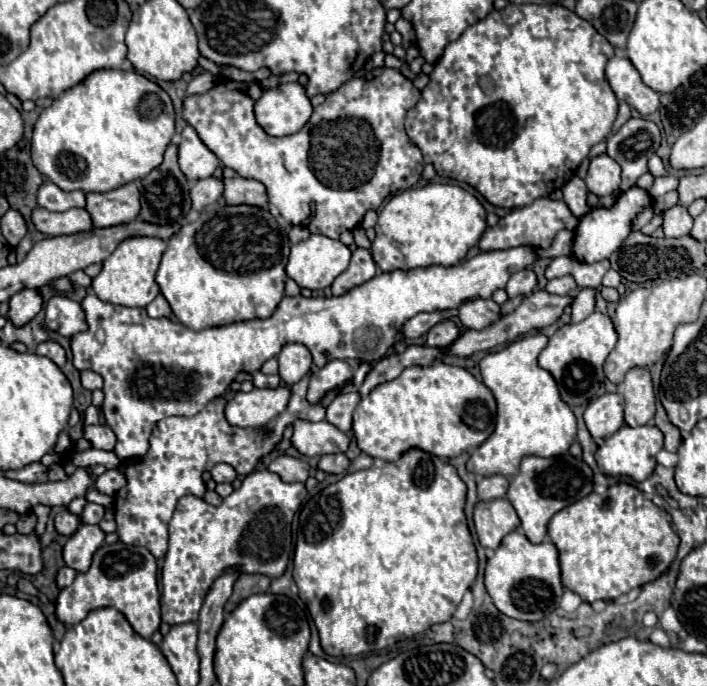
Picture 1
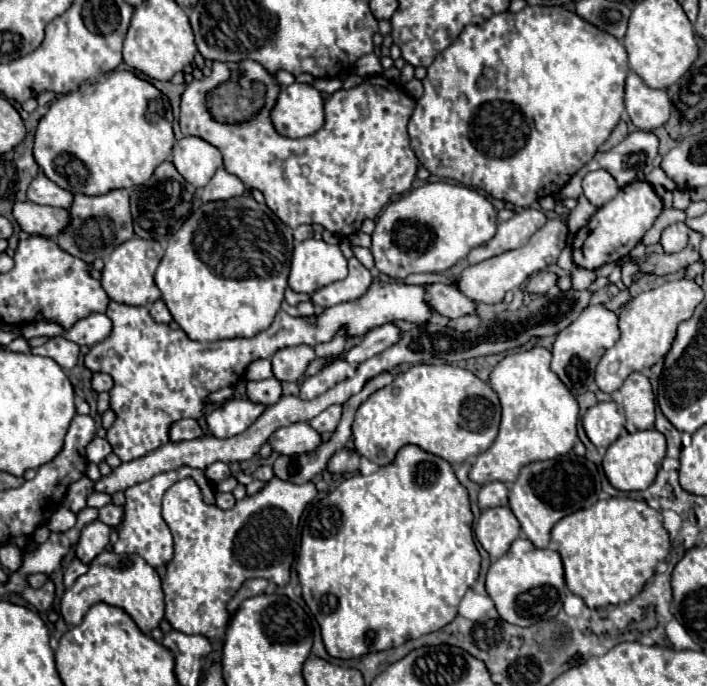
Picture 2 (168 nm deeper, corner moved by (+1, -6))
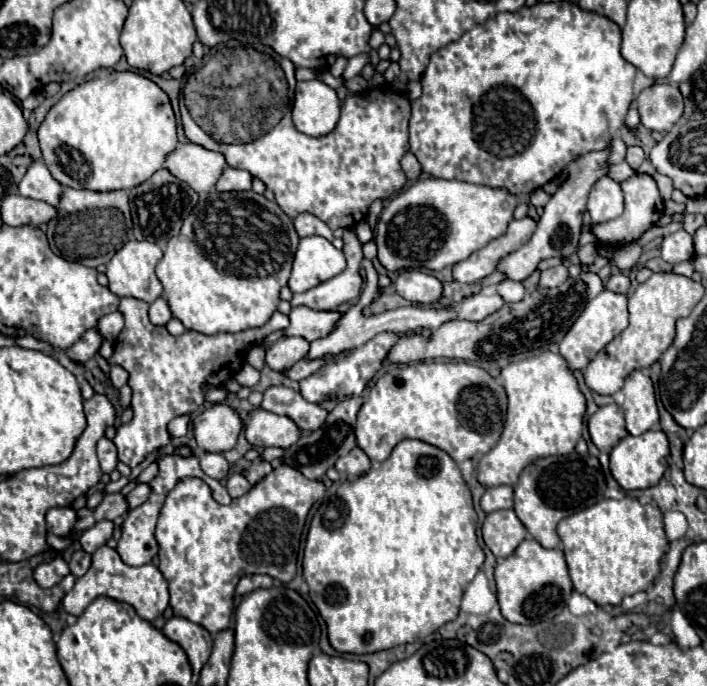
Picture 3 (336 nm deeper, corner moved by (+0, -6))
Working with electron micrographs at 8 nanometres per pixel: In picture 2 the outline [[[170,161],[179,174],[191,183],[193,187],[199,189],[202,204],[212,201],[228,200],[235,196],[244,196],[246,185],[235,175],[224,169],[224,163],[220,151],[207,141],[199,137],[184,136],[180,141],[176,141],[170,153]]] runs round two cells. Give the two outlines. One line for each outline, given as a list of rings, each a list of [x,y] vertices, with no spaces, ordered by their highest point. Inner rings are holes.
[[[184,136],[176,141],[169,160],[179,174],[198,189],[205,187],[217,169],[224,166],[222,155],[217,148],[193,136]]]
[[[222,167],[217,169],[205,187],[199,189],[199,194],[202,204],[205,204],[232,199],[235,196],[244,196],[245,190],[246,185]]]

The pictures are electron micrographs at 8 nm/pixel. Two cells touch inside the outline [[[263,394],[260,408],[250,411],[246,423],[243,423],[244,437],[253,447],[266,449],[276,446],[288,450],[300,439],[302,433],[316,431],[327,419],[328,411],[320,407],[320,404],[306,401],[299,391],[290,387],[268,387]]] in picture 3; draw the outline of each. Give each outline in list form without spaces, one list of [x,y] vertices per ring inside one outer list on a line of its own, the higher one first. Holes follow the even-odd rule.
[[[268,387],[263,394],[260,408],[292,419],[302,433],[316,431],[327,419],[328,411],[320,404],[306,401],[299,391],[290,387]]]
[[[254,409],[248,413],[243,423],[246,441],[253,447],[283,447],[288,450],[301,437],[301,430],[292,419],[264,409]]]

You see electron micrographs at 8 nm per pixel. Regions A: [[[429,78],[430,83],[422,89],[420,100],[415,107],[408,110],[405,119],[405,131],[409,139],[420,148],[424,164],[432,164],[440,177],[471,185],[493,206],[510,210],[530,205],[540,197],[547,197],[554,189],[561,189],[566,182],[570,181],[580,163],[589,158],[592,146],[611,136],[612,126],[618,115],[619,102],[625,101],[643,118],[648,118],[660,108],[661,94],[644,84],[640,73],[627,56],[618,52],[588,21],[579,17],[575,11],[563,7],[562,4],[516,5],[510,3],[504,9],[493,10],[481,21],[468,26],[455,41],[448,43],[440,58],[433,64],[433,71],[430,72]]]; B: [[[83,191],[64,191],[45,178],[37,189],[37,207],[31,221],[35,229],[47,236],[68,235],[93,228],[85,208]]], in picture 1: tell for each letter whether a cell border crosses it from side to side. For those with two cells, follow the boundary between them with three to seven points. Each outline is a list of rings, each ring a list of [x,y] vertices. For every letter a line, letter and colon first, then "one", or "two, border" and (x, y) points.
A: two, border (618, 53), (605, 65), (604, 72), (609, 85), (619, 101)
B: two, border (37, 206), (44, 206), (57, 211), (72, 207), (84, 208)

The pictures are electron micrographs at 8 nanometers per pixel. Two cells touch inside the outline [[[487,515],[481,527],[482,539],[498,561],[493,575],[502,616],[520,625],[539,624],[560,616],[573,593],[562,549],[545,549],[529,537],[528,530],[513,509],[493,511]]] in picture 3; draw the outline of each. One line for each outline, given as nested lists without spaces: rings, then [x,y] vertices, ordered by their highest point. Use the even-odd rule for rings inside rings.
[[[513,509],[493,511],[487,515],[481,527],[482,539],[497,561],[504,560],[529,537],[528,530]]]
[[[527,537],[512,555],[499,560],[493,575],[502,616],[520,625],[539,624],[560,616],[573,593],[572,580],[564,558],[559,547],[545,549],[538,541]]]

